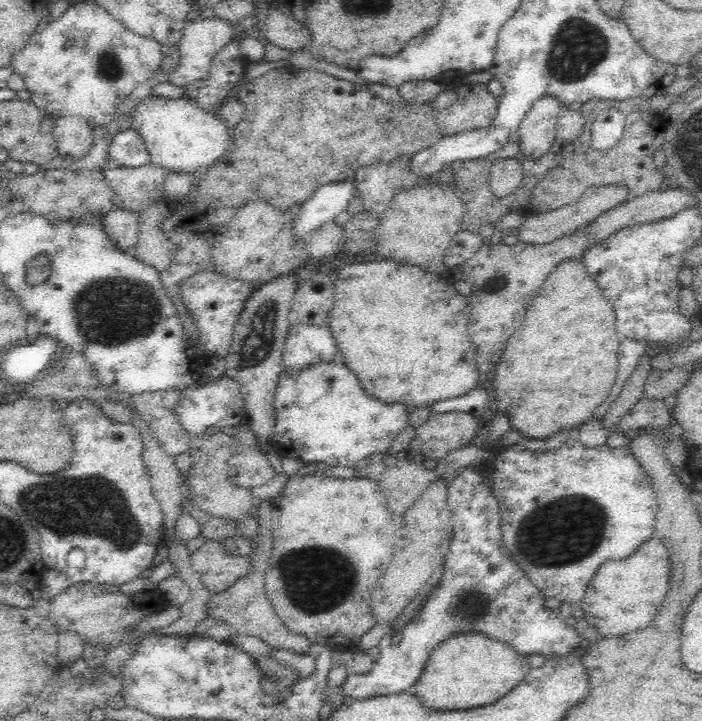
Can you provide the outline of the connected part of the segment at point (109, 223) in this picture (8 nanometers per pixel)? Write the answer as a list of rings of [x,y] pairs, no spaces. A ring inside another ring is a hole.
[[[126,207],[111,210],[101,217],[102,227],[108,239],[118,249],[131,252],[137,244],[139,235],[139,213]]]

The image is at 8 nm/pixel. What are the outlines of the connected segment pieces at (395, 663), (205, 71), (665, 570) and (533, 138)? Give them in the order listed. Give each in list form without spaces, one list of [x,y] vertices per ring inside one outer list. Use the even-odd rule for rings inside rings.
[[[472,463],[472,466],[463,468],[462,472],[448,483],[447,502],[452,512],[452,537],[440,582],[430,590],[428,596],[424,596],[423,592],[418,608],[402,628],[402,638],[397,646],[392,646],[390,650],[384,650],[384,646],[380,646],[380,657],[366,674],[346,676],[342,684],[342,700],[348,697],[367,699],[411,692],[432,651],[449,636],[460,633],[484,633],[488,638],[504,641],[520,655],[540,654],[545,659],[576,656],[581,660],[581,656],[591,647],[591,642],[576,632],[570,622],[565,621],[559,612],[552,611],[545,605],[546,598],[541,590],[533,585],[527,572],[521,569],[504,546],[499,502],[493,493],[491,465],[474,466]]]
[[[197,17],[188,23],[183,30],[183,35],[179,40],[179,61],[172,74],[166,76],[167,82],[176,86],[186,86],[188,83],[203,81],[210,75],[212,59],[225,48],[225,46],[236,38],[234,26],[228,21],[218,17],[205,19]]]
[[[656,538],[644,542],[644,546],[640,546],[640,550],[636,550],[626,560],[604,562],[598,568],[596,578],[590,581],[584,598],[578,602],[585,612],[585,621],[601,637],[625,635],[645,629],[655,619],[666,598],[670,570],[668,550]]]
[[[542,96],[532,105],[532,108],[526,113],[521,122],[517,133],[520,134],[519,145],[526,156],[538,158],[542,154],[550,151],[550,146],[556,137],[556,121],[558,113],[562,108],[561,102],[553,96]]]

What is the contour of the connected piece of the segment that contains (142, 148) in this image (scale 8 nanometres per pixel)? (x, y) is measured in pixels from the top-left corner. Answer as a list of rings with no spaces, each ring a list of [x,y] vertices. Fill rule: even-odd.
[[[129,128],[112,136],[108,154],[113,166],[136,168],[149,163],[149,152],[142,137]]]

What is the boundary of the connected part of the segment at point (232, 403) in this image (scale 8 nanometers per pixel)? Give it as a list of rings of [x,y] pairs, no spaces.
[[[218,376],[205,385],[187,387],[181,394],[180,406],[176,408],[178,422],[189,431],[192,437],[203,434],[209,426],[222,428],[229,426],[235,429],[247,426],[247,411],[243,395],[235,380]]]

